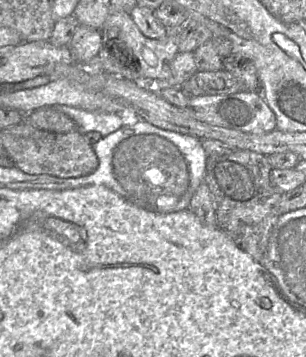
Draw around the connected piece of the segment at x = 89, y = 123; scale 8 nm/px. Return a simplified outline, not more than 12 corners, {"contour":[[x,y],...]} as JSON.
{"contour":[[52,106],[70,117],[82,134],[105,137],[122,127],[115,113]]}

